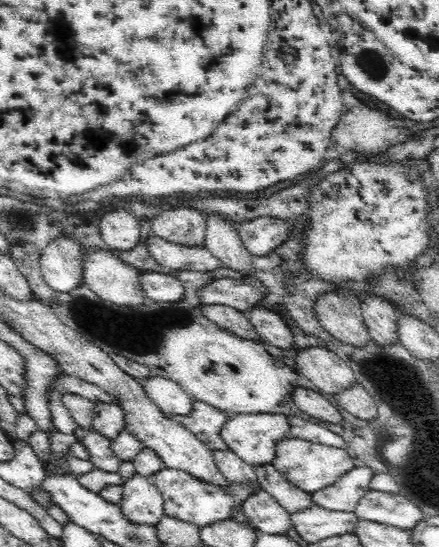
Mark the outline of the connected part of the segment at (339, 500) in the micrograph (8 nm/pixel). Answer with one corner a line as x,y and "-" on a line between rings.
355,465
332,486
311,493
312,500
330,510
354,511
358,501
371,490
369,484
374,475
369,466

